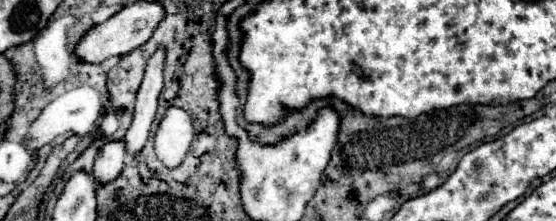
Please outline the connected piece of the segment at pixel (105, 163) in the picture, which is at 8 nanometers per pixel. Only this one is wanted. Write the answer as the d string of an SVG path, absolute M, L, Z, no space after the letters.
M111 140L105 146L101 146L95 156L95 168L93 168L95 180L111 182L113 178L117 178L117 174L125 164L125 156L127 156L125 140Z

